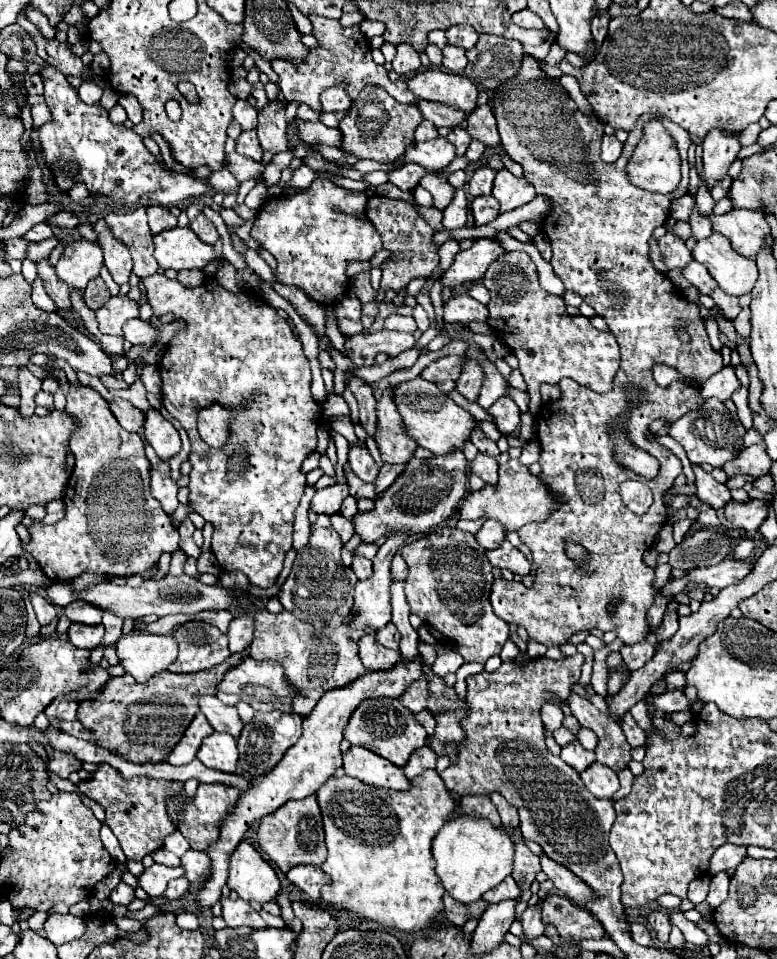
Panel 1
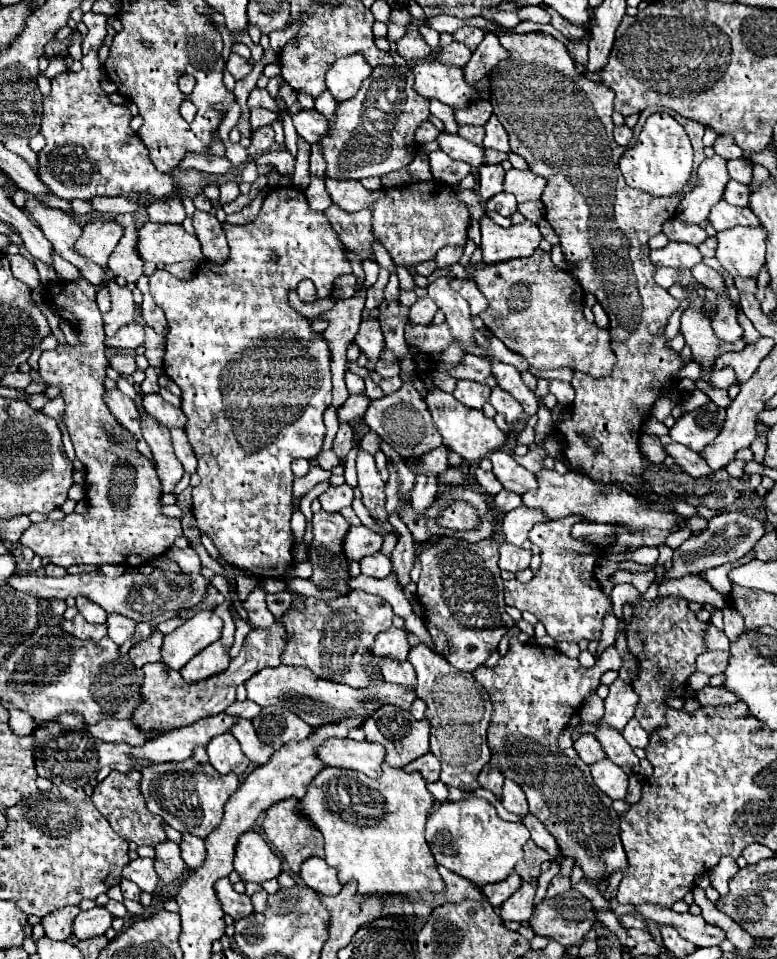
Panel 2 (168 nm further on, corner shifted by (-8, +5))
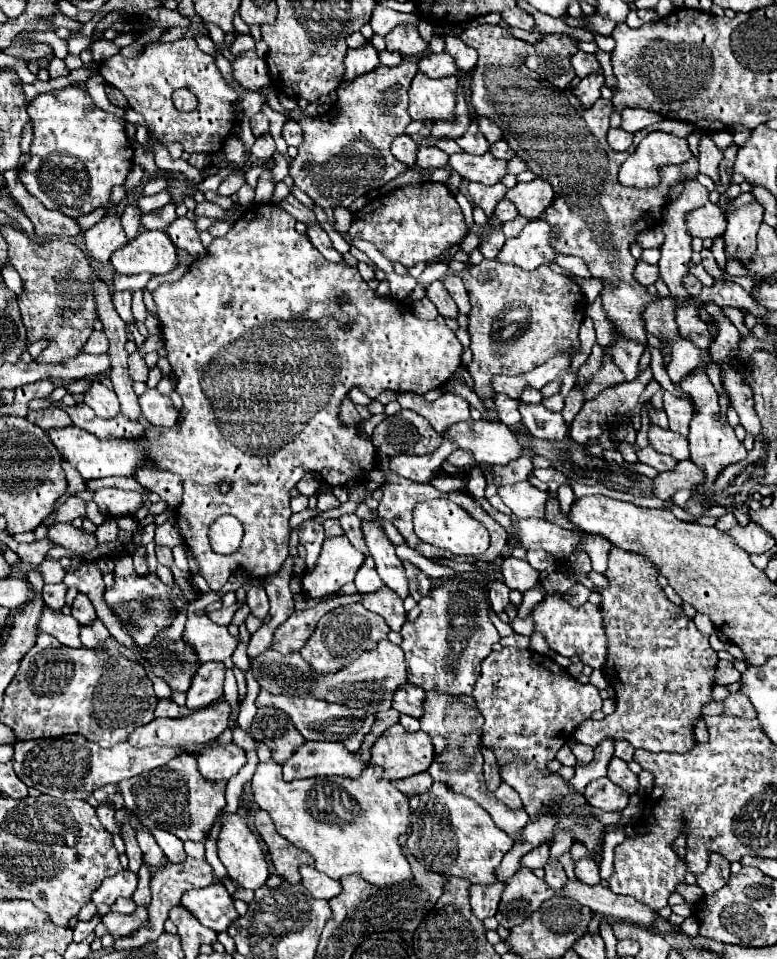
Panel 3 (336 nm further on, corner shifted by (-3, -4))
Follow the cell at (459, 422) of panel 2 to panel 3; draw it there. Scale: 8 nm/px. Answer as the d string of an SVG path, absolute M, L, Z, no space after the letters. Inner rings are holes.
M465 421L451 425L441 433L443 441L455 443L473 455L477 465L507 465L509 461L521 457L523 445L515 433L499 421Z

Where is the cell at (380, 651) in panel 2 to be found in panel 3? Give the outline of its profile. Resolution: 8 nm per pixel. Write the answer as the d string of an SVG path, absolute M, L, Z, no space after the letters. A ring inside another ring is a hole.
M379 641L377 649L365 651L349 667L331 675L315 675L311 667L301 659L299 653L279 655L275 651L265 651L253 659L253 673L261 689L273 695L313 695L317 699L327 699L331 703L343 703L347 707L359 707L367 715L377 715L391 709L391 695L399 685L405 683L405 659L399 645Z

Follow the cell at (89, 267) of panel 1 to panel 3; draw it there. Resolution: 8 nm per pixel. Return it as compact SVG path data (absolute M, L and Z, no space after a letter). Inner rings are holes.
M105 215L99 223L85 231L87 253L97 263L109 263L109 257L115 249L125 247L127 237L119 223L117 215Z

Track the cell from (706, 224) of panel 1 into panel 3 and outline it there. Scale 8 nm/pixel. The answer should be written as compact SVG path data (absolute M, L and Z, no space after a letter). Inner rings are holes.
M703 249L701 251L701 257L703 257L703 267L705 267L705 271L709 273L709 275L713 275L717 281L725 281L725 277L723 277L723 269L717 265L717 261L715 261L715 257L711 255L711 251L709 249Z

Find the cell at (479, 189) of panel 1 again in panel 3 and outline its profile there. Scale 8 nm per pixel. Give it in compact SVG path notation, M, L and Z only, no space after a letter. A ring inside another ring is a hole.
M469 183L469 197L473 199L473 203L477 207L481 207L487 215L493 213L495 203L499 203L499 199L503 199L507 187L503 183L495 183L495 185L483 185L483 183Z

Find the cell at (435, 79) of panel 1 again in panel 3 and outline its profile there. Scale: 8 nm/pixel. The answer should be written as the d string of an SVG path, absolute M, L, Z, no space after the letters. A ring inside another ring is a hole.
M421 71L409 89L409 115L413 121L449 121L455 117L457 77L431 79Z

